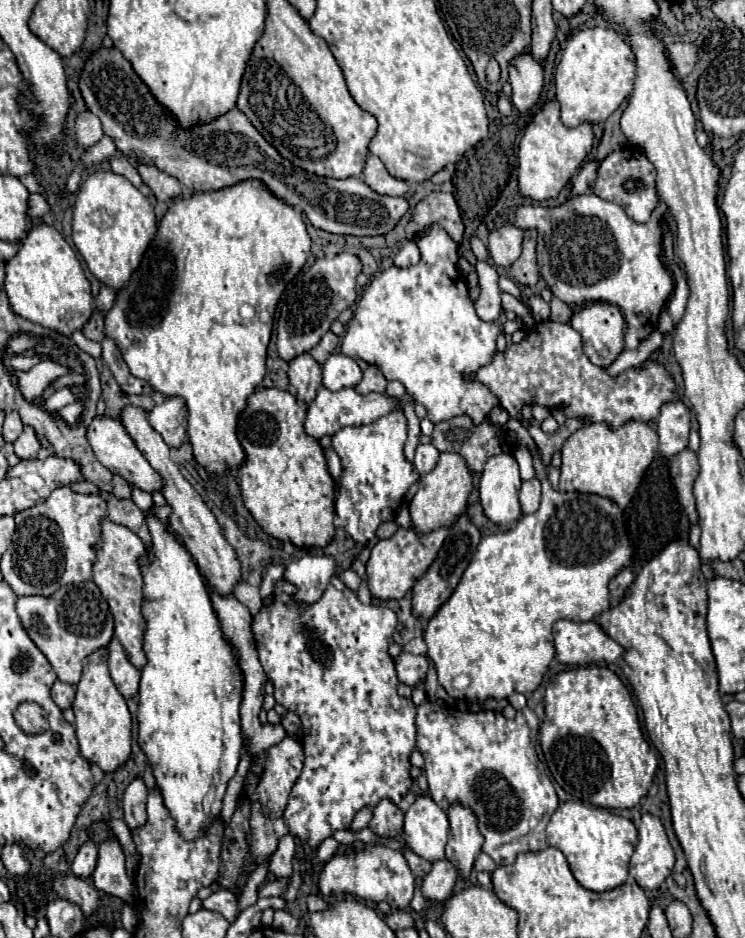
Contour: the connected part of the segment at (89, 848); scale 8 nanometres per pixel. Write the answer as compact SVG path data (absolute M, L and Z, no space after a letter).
M86 842L84 846L80 846L74 862L72 862L72 874L80 876L80 878L88 878L94 868L96 868L96 860L98 860L98 848L94 842Z

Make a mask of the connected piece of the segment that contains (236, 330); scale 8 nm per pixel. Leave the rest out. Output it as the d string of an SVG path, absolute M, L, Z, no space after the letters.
M256 178L240 180L222 190L196 192L190 198L178 200L172 204L172 208L168 208L164 218L160 220L154 242L144 252L144 258L142 258L140 266L134 270L134 274L130 276L130 282L126 284L126 288L120 288L116 292L114 306L108 310L108 314L104 318L104 334L116 342L130 372L138 378L148 380L156 392L162 392L166 396L182 396L186 400L186 406L190 412L188 438L194 448L194 456L196 456L198 464L202 464L208 472L220 474L226 466L230 470L236 470L244 462L244 450L236 438L236 420L238 420L238 414L244 410L248 396L256 390L256 386L262 382L262 378L266 374L266 348L268 348L268 342L272 336L276 304L278 304L284 288L288 286L288 282L292 282L294 276L300 272L300 268L306 264L306 260L310 256L310 246L312 246L312 240L310 240L306 224L302 220L302 212L294 206L284 204L278 196L274 196L266 188L264 182L260 182Z

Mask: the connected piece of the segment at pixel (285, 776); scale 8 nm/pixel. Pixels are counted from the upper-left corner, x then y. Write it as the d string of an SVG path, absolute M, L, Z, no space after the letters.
M286 736L280 744L268 750L266 768L262 780L258 784L258 804L266 818L280 818L286 804L288 794L302 772L304 752L296 738Z

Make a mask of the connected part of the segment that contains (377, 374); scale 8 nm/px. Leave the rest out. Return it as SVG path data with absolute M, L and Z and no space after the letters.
M370 366L364 372L362 382L356 386L356 392L360 392L360 394L370 394L370 392L384 394L386 392L386 378L384 378L384 374L376 366Z

